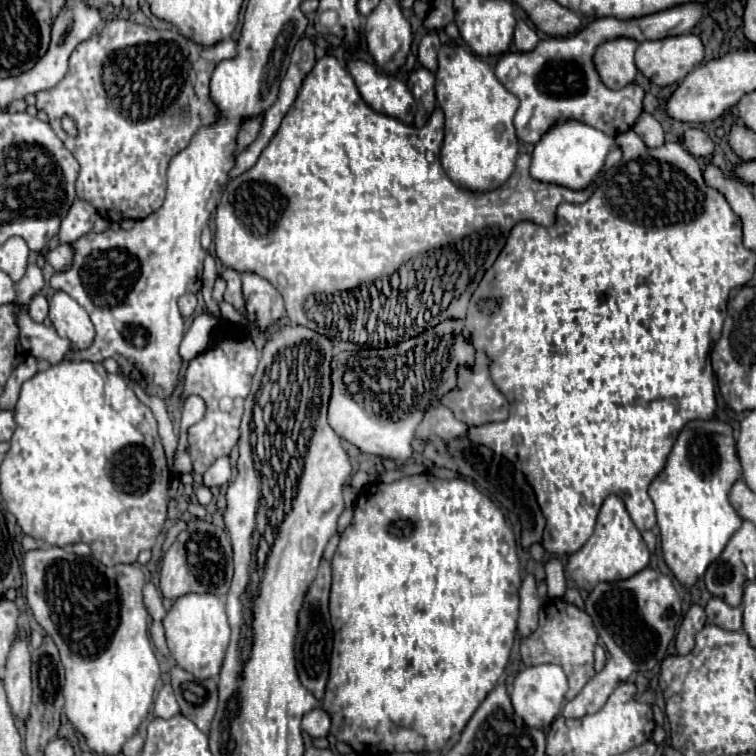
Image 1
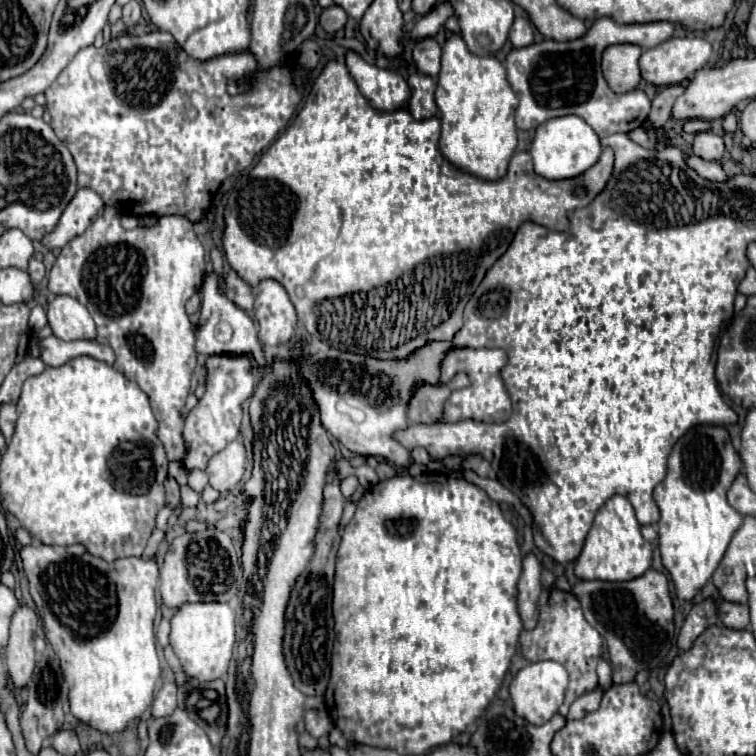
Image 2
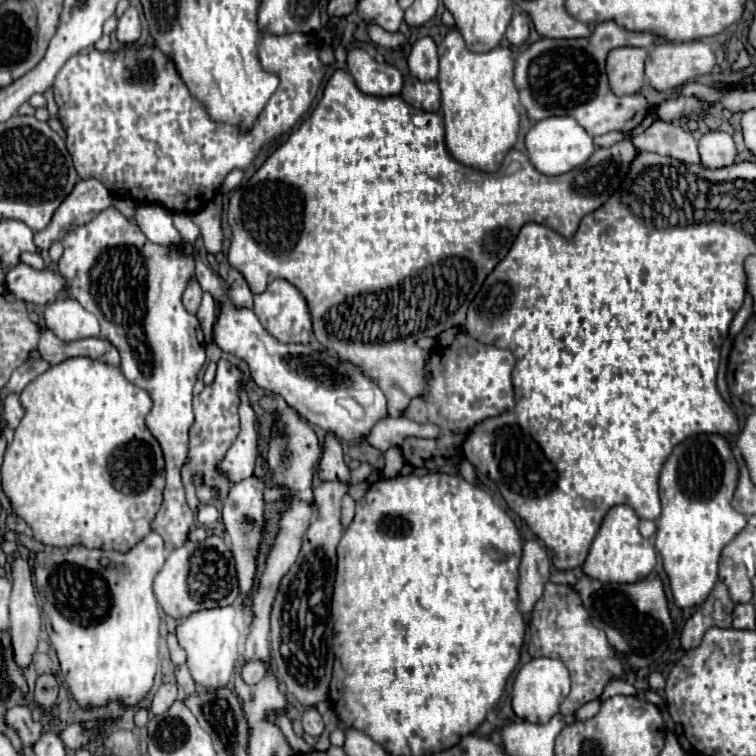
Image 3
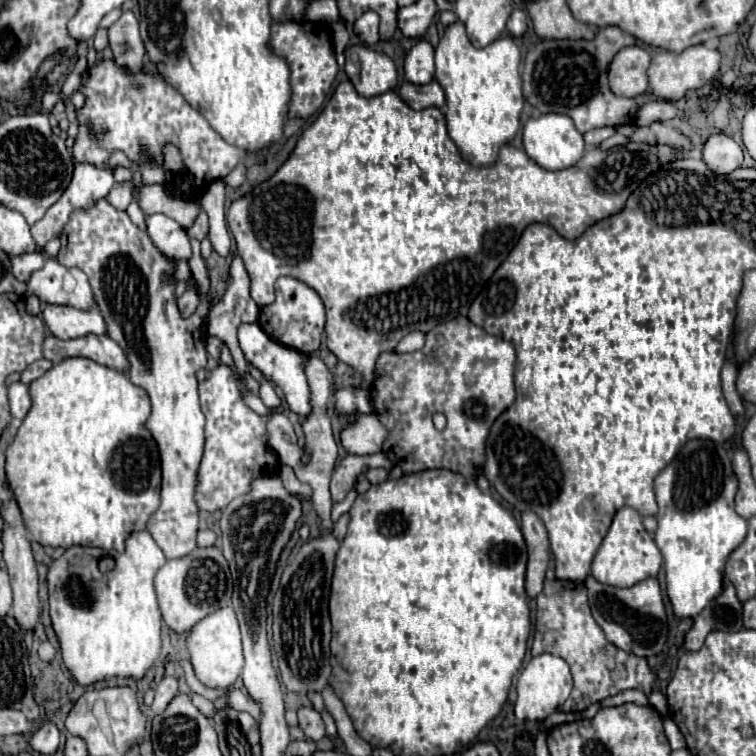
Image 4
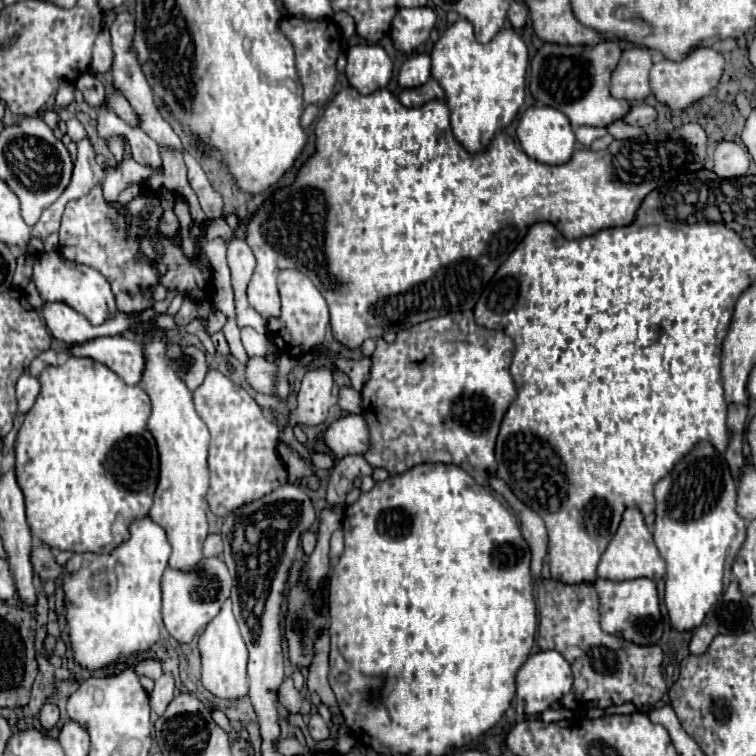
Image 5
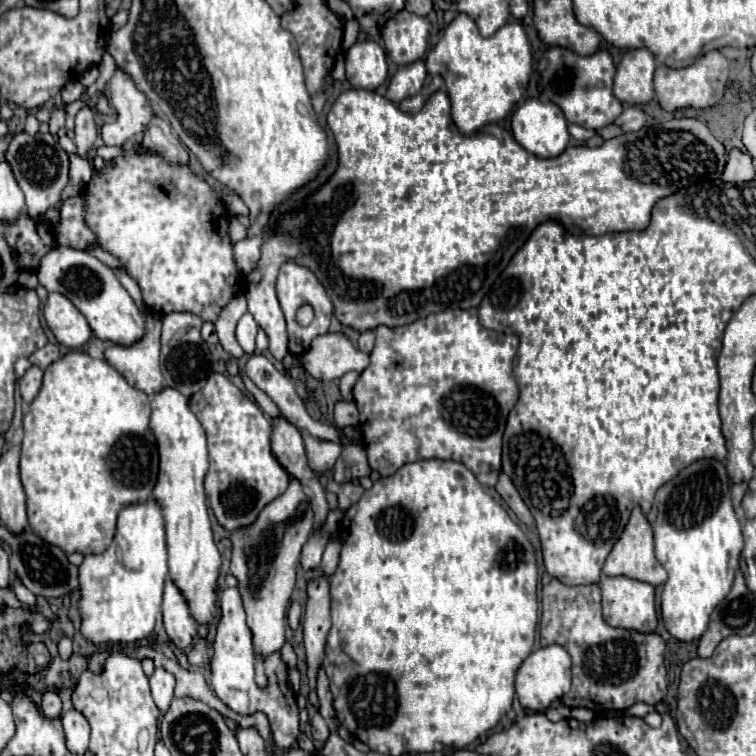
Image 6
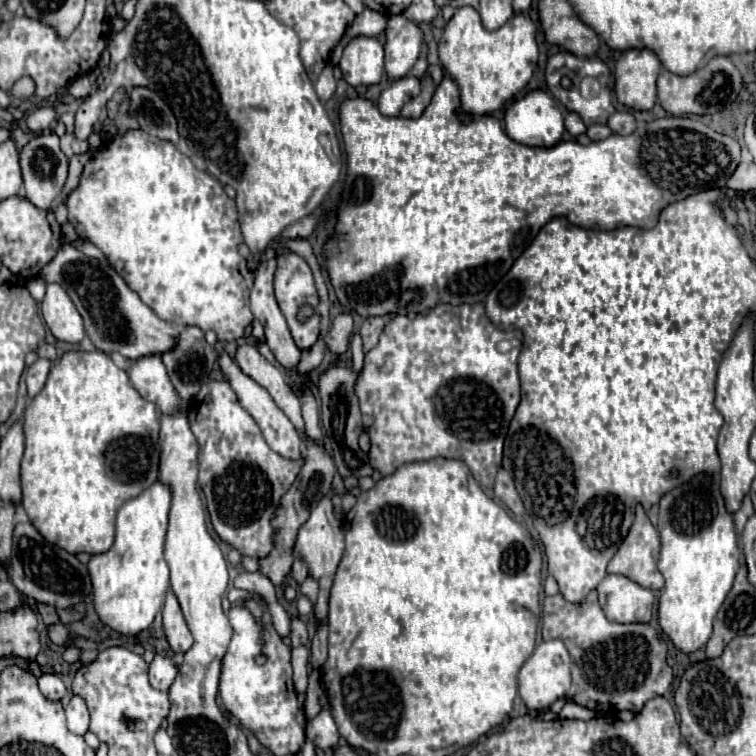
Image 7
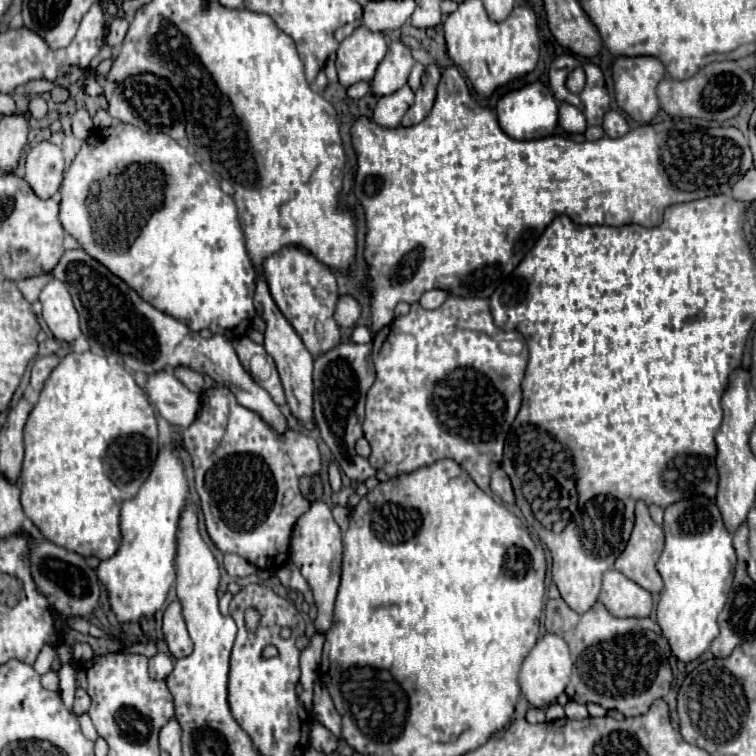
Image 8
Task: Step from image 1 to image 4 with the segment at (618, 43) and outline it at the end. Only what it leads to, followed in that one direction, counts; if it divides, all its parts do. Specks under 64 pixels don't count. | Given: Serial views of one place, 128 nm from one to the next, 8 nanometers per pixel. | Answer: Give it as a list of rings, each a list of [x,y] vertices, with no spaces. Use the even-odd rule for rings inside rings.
[[[644,46],[622,48],[610,62],[608,70],[610,90],[616,96],[626,96],[626,98],[644,94],[648,90],[648,76],[646,76],[648,64],[650,64],[650,54]]]

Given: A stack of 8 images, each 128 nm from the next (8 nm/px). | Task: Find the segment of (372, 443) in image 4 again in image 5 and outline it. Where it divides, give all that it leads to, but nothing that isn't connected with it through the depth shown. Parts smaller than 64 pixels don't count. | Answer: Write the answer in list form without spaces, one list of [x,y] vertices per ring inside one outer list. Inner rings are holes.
[[[348,414],[338,418],[324,434],[326,446],[336,458],[346,454],[366,454],[370,448],[370,432],[362,414]]]

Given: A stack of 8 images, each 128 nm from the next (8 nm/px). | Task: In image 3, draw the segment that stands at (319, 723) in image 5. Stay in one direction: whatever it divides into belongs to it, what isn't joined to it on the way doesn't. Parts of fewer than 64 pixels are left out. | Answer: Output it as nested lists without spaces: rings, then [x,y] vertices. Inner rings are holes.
[[[306,708],[306,710],[304,710],[302,726],[304,726],[304,732],[310,734],[310,736],[320,736],[320,734],[322,734],[324,722],[322,722],[322,716],[318,714],[316,708]]]

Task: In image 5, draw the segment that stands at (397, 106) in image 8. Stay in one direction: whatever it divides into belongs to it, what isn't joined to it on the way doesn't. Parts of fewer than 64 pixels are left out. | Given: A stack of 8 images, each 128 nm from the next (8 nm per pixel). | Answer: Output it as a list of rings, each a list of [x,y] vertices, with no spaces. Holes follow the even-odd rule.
[[[412,54],[404,60],[398,72],[398,84],[402,88],[418,88],[430,78],[430,56],[428,54]]]

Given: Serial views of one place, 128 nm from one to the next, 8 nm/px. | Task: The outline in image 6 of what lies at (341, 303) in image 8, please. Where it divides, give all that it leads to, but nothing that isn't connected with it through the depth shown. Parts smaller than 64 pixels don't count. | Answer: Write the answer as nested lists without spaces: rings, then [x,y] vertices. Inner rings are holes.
[[[324,334],[312,340],[310,350],[300,358],[304,370],[316,380],[342,378],[346,372],[362,372],[370,358],[356,350],[342,334]]]

